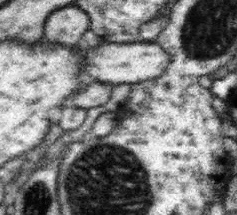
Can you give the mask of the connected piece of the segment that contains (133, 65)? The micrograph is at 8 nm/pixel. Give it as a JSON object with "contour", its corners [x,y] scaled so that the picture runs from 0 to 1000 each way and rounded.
{"contour":[[[662,195],[430,200],[392,233],[367,233],[359,288],[376,288],[376,307],[359,316],[359,344],[376,344],[384,363],[418,381],[477,395],[570,391],[679,353],[709,321],[722,256]]]}

